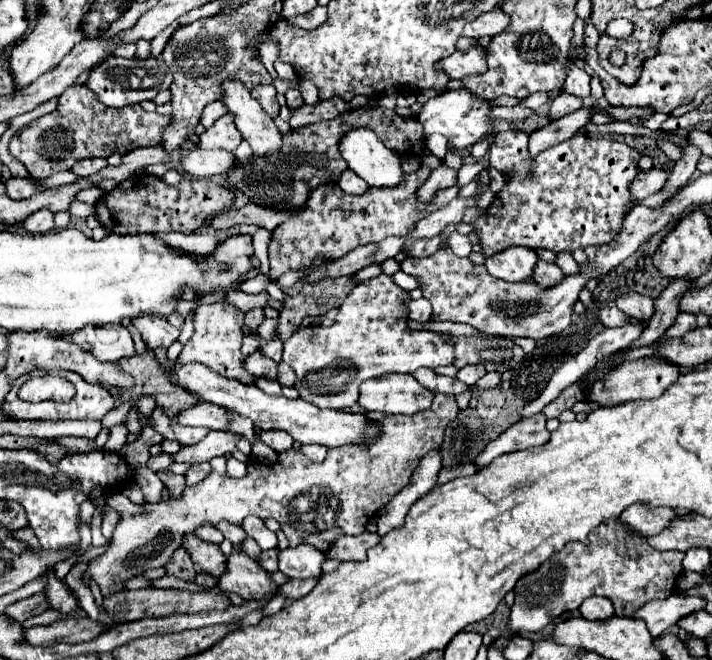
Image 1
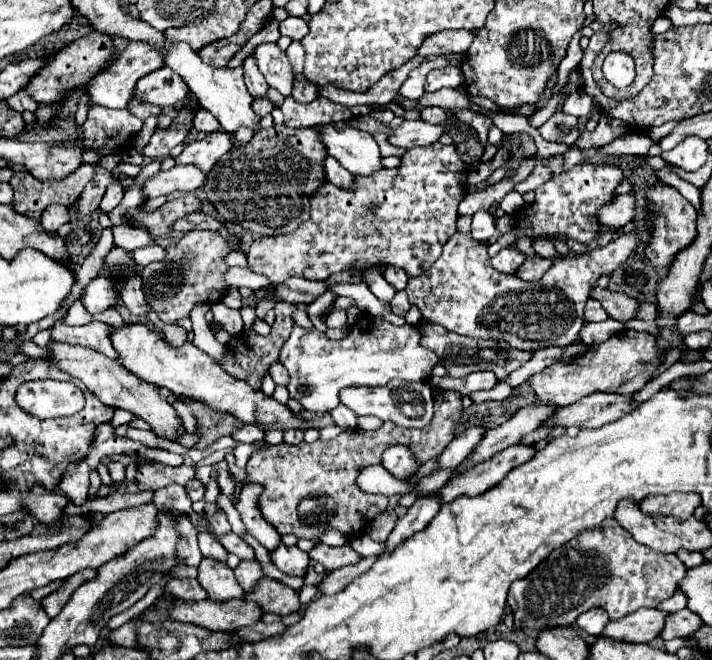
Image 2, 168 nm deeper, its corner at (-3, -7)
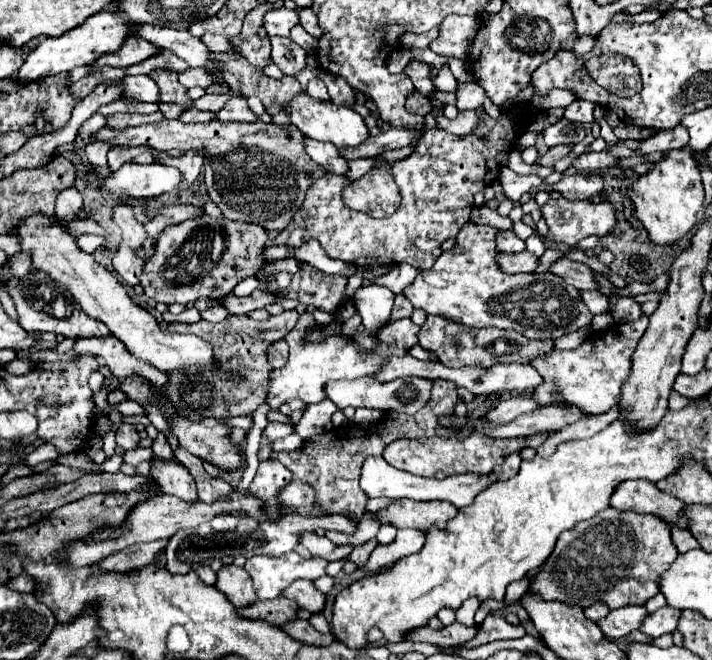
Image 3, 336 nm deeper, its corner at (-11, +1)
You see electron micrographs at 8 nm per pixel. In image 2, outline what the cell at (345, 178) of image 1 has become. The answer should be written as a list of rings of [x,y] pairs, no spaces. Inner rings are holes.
[[[327,158],[327,180],[339,188],[351,188],[355,182],[355,176],[351,172],[347,172],[343,166],[339,166],[339,162],[335,162],[335,158]]]

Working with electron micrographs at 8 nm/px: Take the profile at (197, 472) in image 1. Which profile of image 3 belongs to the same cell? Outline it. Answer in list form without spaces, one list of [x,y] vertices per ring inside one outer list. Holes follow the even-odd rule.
[[[123,422],[117,428],[117,446],[121,446],[123,450],[133,450],[137,446],[137,440],[139,440],[139,434],[133,424]]]

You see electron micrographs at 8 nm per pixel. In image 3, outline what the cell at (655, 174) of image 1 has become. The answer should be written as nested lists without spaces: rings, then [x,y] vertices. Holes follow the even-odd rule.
[[[551,198],[543,206],[543,218],[549,226],[549,242],[573,246],[587,236],[603,236],[615,226],[615,210],[609,202],[593,204],[589,200],[571,202]]]

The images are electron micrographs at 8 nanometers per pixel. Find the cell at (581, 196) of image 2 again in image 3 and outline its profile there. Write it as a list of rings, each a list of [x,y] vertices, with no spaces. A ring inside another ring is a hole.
[[[573,176],[569,180],[561,178],[555,186],[555,192],[559,192],[567,200],[587,200],[603,190],[603,178],[601,176]]]

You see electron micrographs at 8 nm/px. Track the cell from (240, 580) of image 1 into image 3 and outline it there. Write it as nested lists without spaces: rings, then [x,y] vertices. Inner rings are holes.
[[[295,580],[285,592],[283,592],[285,598],[297,602],[301,608],[309,610],[311,614],[317,614],[325,608],[325,594],[321,594],[315,584],[311,580]]]

